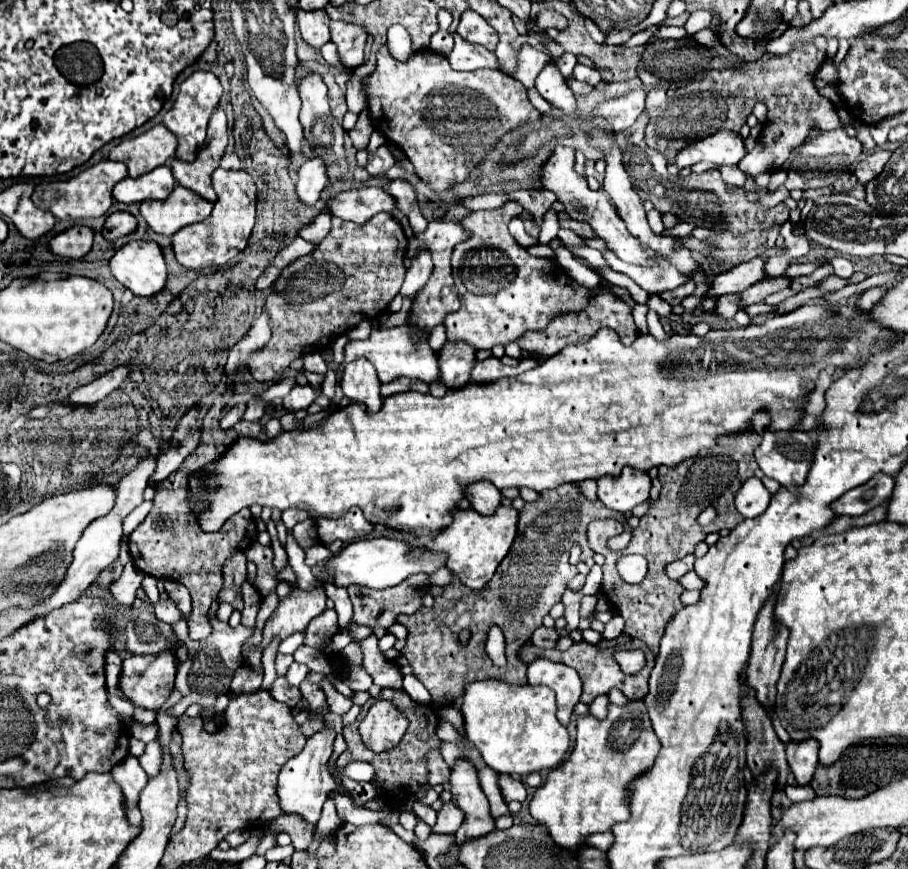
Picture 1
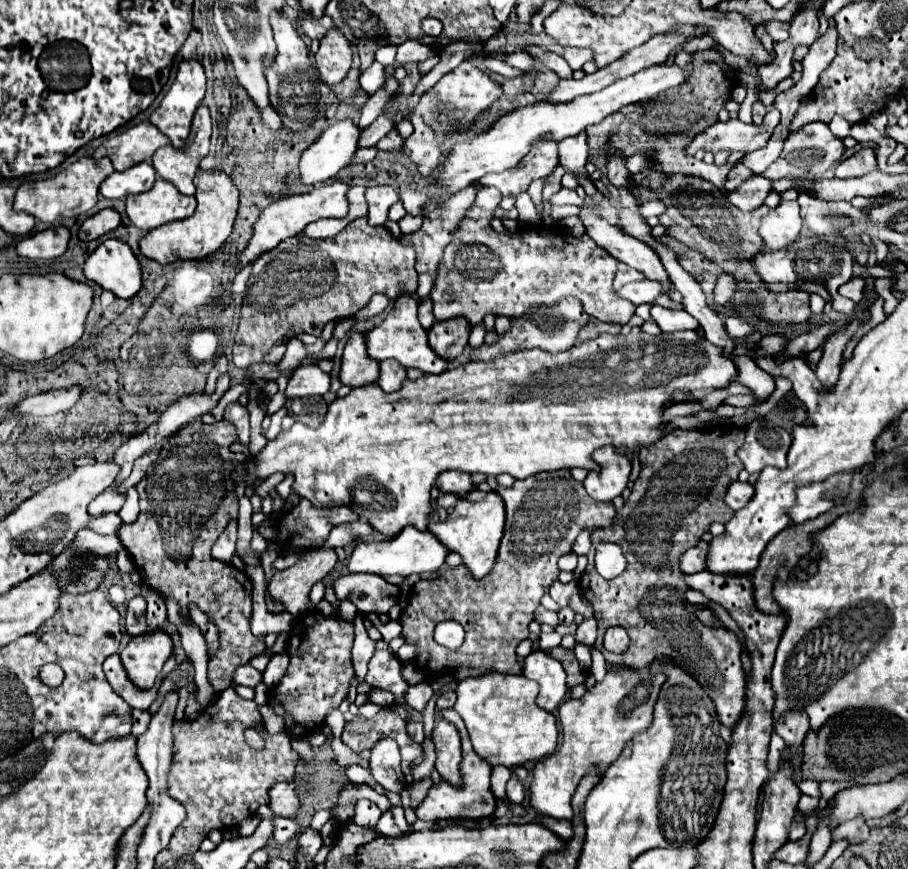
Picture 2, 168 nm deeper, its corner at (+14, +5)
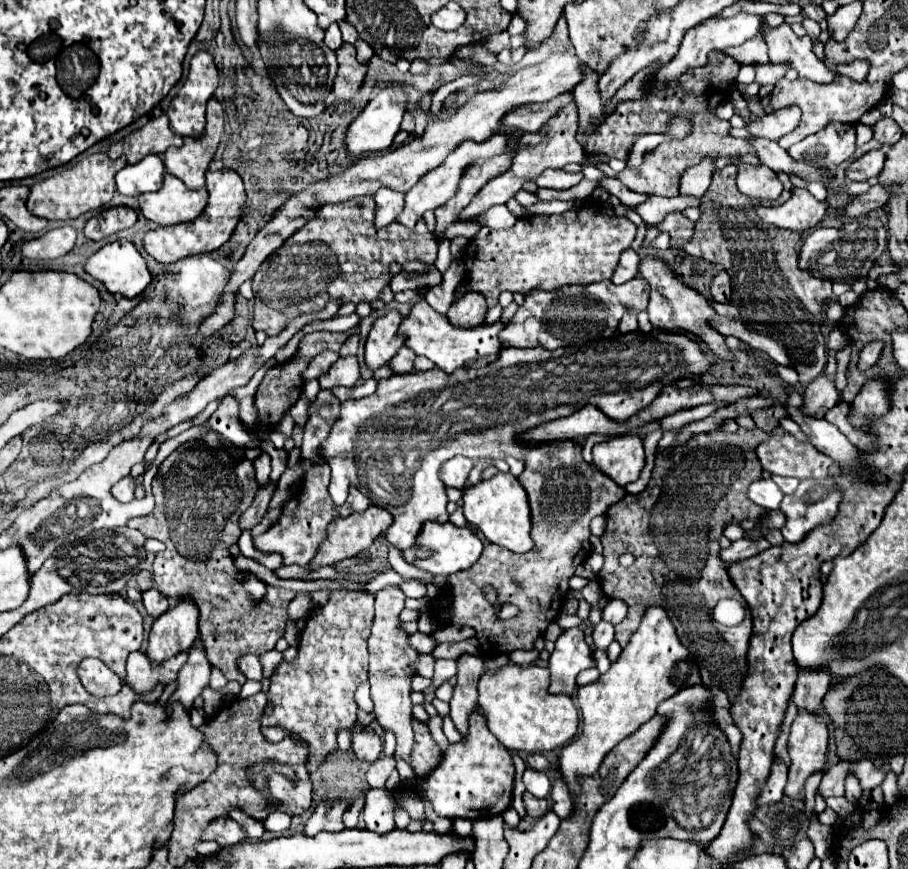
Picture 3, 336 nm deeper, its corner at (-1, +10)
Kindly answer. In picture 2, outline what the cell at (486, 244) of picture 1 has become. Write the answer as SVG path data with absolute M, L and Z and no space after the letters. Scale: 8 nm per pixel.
M494 187L478 188L474 204L460 223L452 242L444 249L430 294L436 320L442 322L464 316L470 324L480 324L486 312L516 318L540 304L554 304L564 296L578 296L584 310L600 322L624 326L632 318L632 302L616 298L612 288L616 260L608 250L598 246L586 234L582 238L558 236L560 228L552 230L544 224L508 236L496 234L490 221L501 199L502 195Z

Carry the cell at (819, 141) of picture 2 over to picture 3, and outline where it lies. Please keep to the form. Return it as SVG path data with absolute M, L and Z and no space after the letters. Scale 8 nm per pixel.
M829 123L823 131L808 135L791 146L789 155L797 161L807 159L811 165L835 169L855 151L855 125Z

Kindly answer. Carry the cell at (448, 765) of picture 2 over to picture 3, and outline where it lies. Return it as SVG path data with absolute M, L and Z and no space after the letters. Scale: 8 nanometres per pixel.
M461 655L457 659L457 685L451 699L449 717L453 719L461 737L467 737L469 715L477 705L477 681L485 673L485 661L479 655Z

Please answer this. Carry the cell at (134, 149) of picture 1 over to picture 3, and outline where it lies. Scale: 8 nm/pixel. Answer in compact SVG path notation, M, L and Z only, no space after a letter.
M163 113L157 119L151 119L145 127L111 145L109 157L117 159L125 155L127 163L139 163L147 155L163 155L171 145L181 147L183 139L169 129L169 117Z

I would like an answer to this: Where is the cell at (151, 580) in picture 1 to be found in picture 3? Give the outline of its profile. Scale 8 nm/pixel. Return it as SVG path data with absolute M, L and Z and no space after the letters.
M135 651L127 659L127 677L125 677L125 683L133 685L131 689L135 693L139 691L139 695L147 695L159 683L163 683L163 685L173 683L177 679L179 669L185 663L187 663L187 651L175 655L169 661L163 661L159 665L157 663L149 663L149 659L145 657L145 653Z

